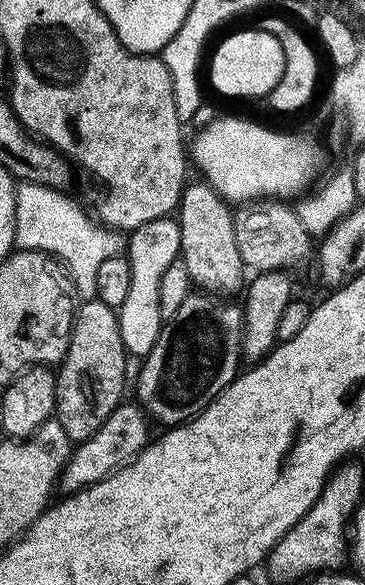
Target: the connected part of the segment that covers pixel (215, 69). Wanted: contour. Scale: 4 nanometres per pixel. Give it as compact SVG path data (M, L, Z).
M261 29L238 31L214 51L210 59L210 83L230 99L258 99L269 96L284 73L284 49L272 33Z

